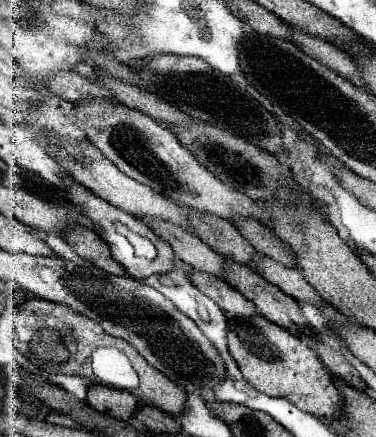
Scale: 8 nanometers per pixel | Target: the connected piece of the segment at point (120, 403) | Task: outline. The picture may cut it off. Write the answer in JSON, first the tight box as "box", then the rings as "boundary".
{"box":[88,385,140,419],"boundary":[[[92,385],[88,391],[88,405],[92,405],[100,413],[108,413],[116,419],[130,419],[136,409],[140,407],[138,397],[134,397],[130,391],[106,387],[106,385]]]}

